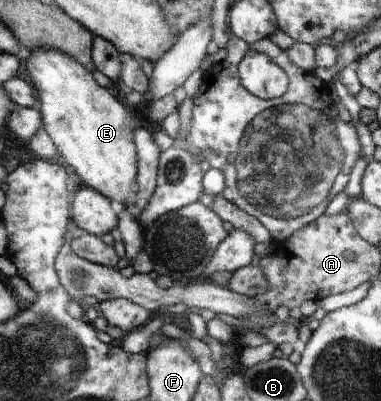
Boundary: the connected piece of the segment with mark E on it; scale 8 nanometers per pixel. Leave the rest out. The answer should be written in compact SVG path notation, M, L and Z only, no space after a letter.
M40 48L28 53L22 62L38 91L43 127L62 160L75 170L75 181L96 188L114 204L134 204L133 181L137 178L138 160L132 132L136 118L108 92L108 86L98 86L90 70L69 53Z

